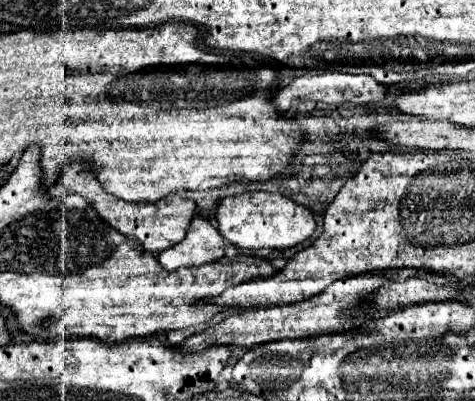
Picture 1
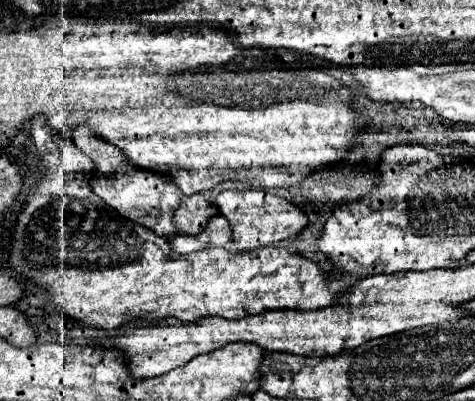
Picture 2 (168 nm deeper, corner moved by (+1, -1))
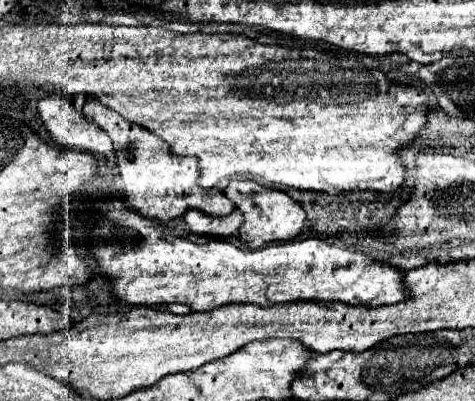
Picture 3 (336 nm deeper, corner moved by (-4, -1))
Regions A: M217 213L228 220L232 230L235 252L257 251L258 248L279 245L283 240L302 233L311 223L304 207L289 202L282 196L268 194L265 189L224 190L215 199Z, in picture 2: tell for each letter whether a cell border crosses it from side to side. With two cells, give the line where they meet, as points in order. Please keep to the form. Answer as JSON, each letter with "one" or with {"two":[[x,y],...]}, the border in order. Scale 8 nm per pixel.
{"A":"one"}

